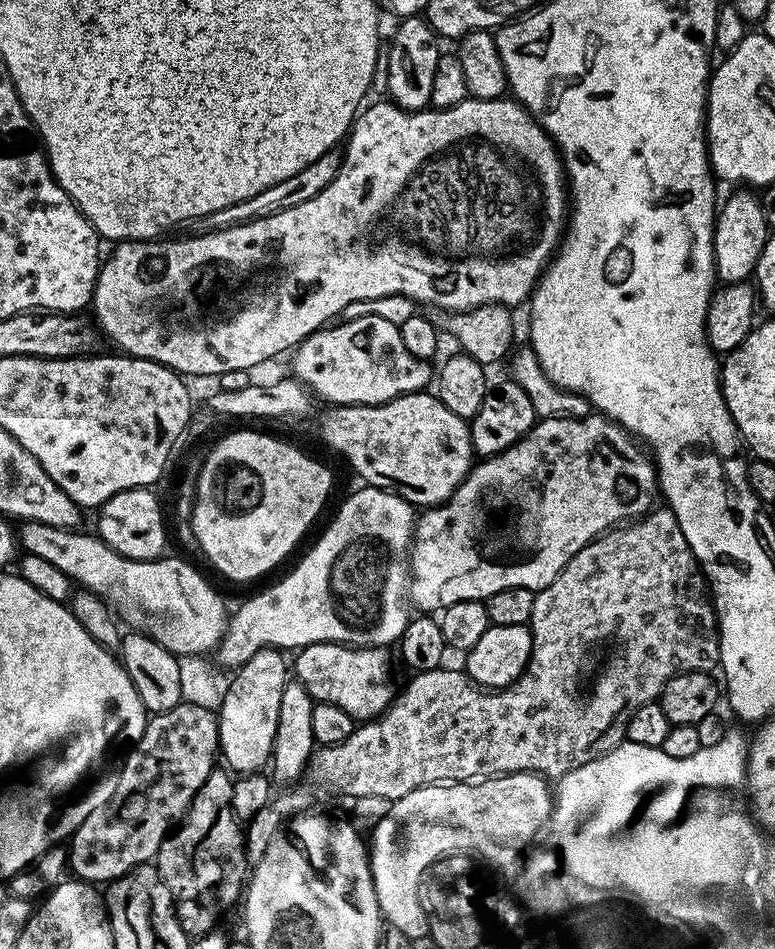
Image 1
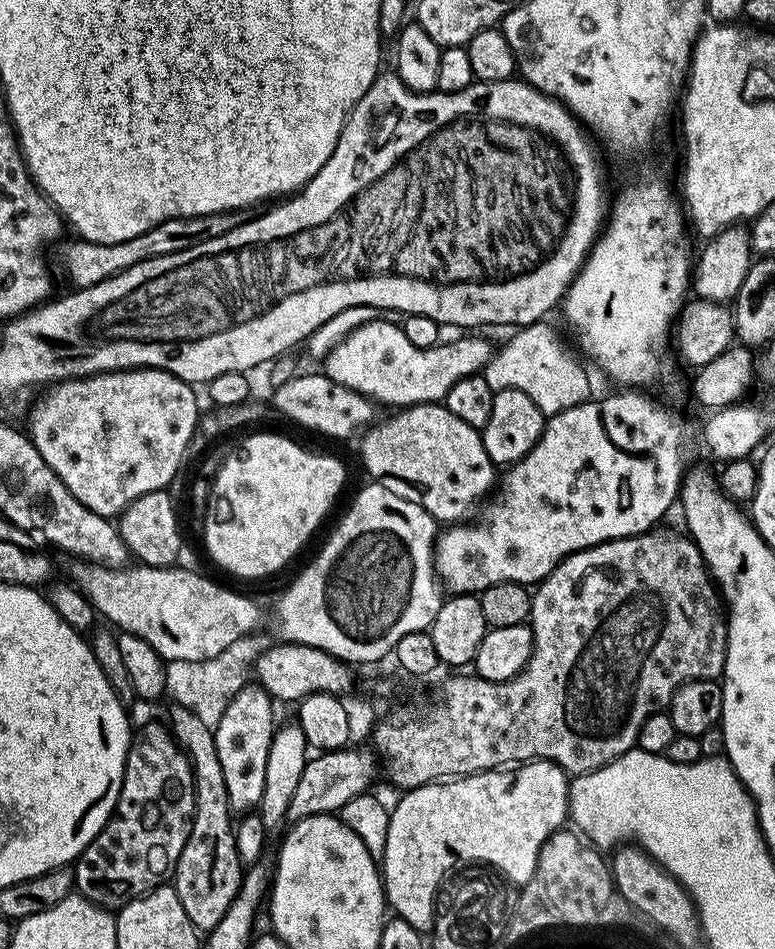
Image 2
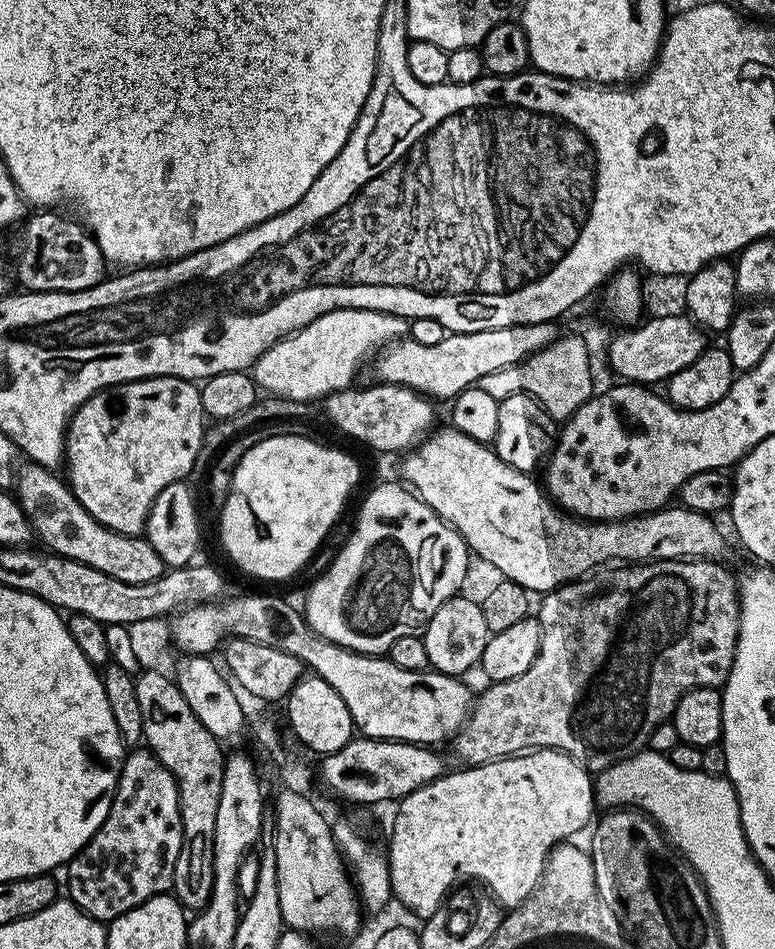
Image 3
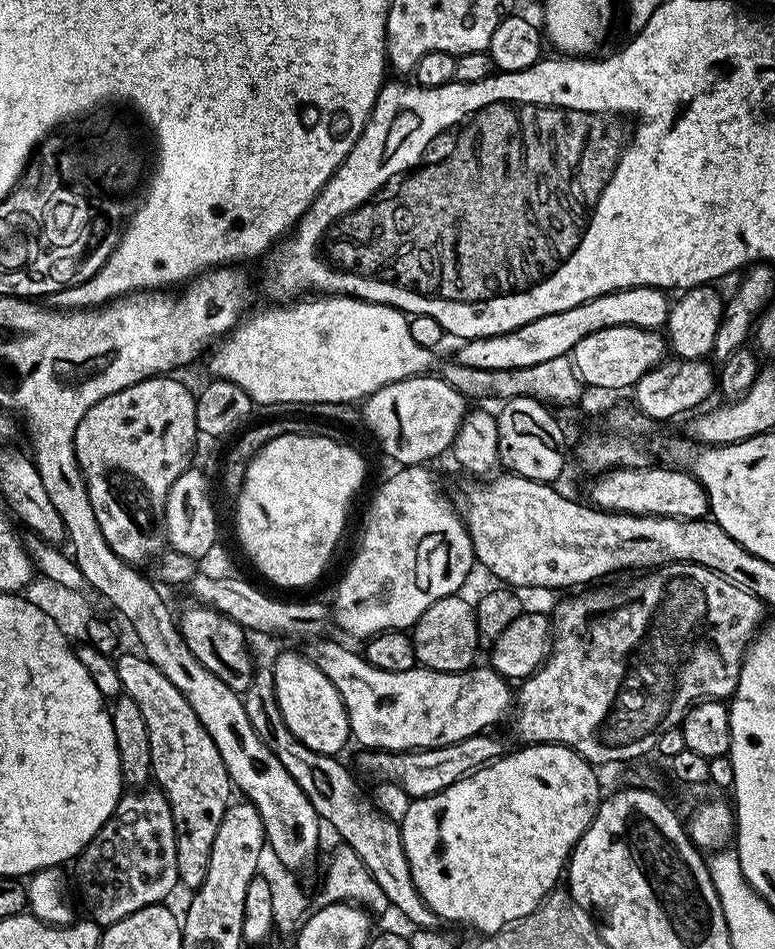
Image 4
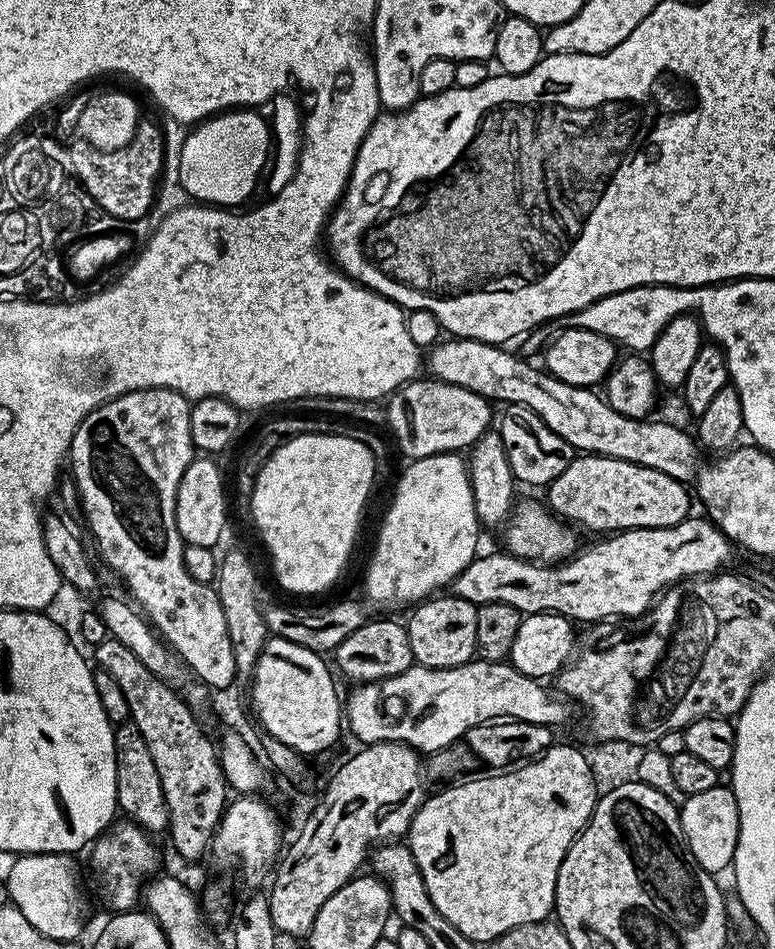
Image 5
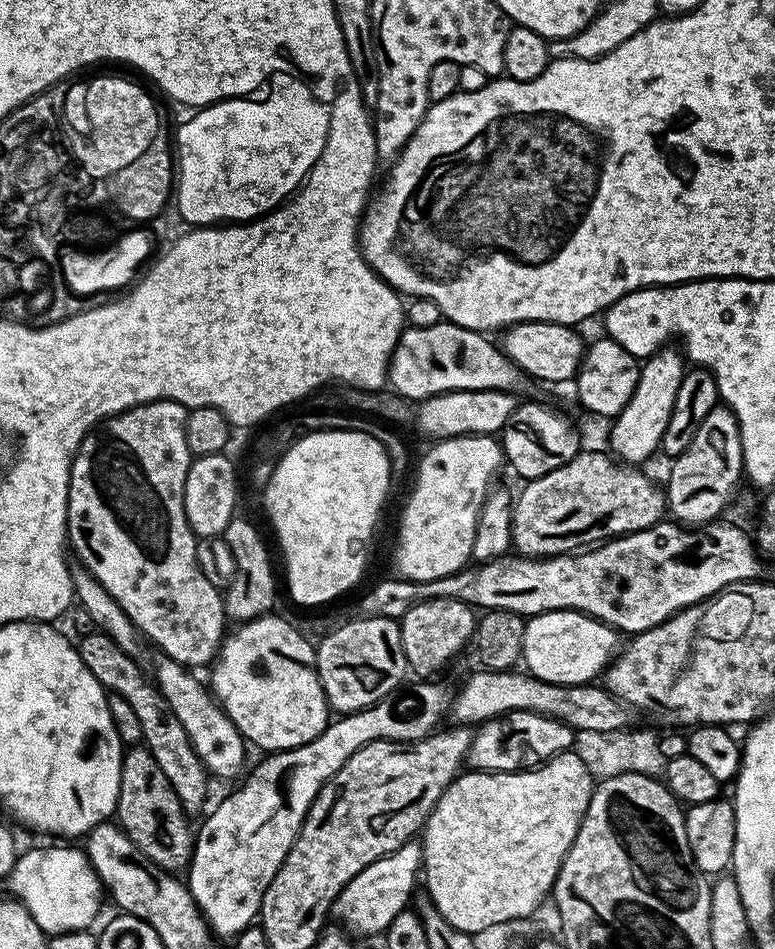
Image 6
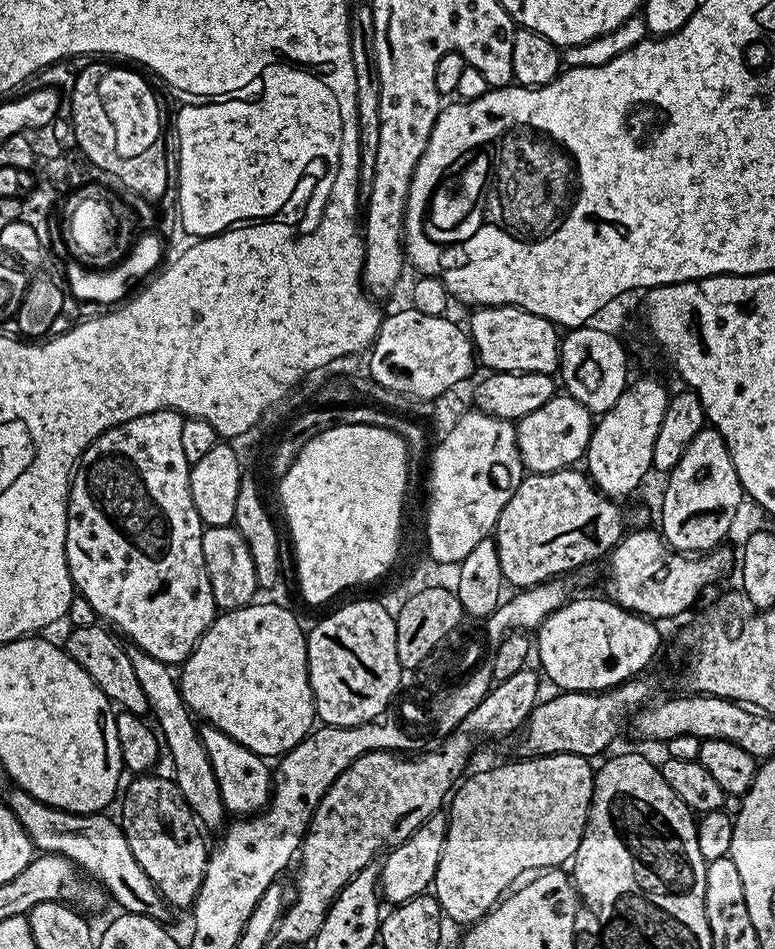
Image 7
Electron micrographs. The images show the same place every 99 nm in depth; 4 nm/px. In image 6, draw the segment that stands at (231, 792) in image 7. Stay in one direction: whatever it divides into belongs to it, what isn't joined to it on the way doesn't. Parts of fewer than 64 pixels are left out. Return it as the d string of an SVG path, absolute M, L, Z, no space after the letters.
M163 654L157 657L154 683L160 690L160 697L170 706L174 718L182 722L182 730L186 730L194 746L194 754L198 754L209 777L216 779L217 776L220 780L232 780L235 776L243 777L246 772L244 759L247 758L249 749L246 747L244 735L240 733L238 726L230 722L230 718L224 713L224 707L212 695L211 687L205 681L203 684L196 677L199 675L193 669L174 662L174 658Z

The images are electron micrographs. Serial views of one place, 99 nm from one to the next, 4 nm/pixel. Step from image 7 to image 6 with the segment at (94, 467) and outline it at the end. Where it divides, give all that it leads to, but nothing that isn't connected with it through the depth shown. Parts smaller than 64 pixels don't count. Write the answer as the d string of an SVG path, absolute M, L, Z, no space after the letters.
M155 400L149 404L134 406L116 416L110 416L89 432L72 460L72 473L68 483L68 534L66 540L71 551L72 548L76 551L75 559L83 564L84 569L95 580L102 582L106 594L110 594L110 598L114 598L114 602L118 602L118 606L122 606L122 610L126 610L126 618L130 618L130 622L134 622L134 626L140 631L140 635L144 637L145 641L151 642L153 645L156 643L163 655L174 658L174 662L184 665L185 668L200 670L203 664L205 666L211 665L216 659L216 653L219 652L220 645L226 635L226 627L224 628L226 617L221 589L214 587L210 578L206 578L206 574L202 574L202 566L198 566L198 554L196 553L198 537L192 531L186 518L184 487L188 477L188 467L192 465L194 459L191 450L186 446L184 427L188 414L189 409L178 402Z

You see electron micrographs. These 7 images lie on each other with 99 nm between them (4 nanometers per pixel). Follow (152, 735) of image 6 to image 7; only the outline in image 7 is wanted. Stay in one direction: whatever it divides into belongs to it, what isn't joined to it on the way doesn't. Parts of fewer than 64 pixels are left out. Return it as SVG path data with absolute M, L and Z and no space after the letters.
M99 623L72 628L69 633L68 641L63 641L62 644L68 656L74 658L74 662L78 662L78 666L82 666L86 674L90 674L90 678L108 696L109 701L117 705L120 703L119 707L123 711L143 717L149 711L148 699L146 694L142 694L142 686L138 686L138 674L134 674L134 666L128 657L129 649L107 627Z

